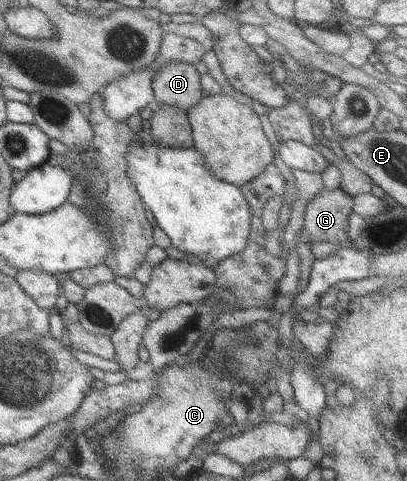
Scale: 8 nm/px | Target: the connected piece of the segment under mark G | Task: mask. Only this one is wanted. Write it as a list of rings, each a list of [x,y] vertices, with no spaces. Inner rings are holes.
[[[324,188],[306,206],[300,240],[306,245],[327,241],[340,248],[350,248],[354,240],[348,236],[348,215],[353,212],[353,205],[353,196],[340,188]]]

